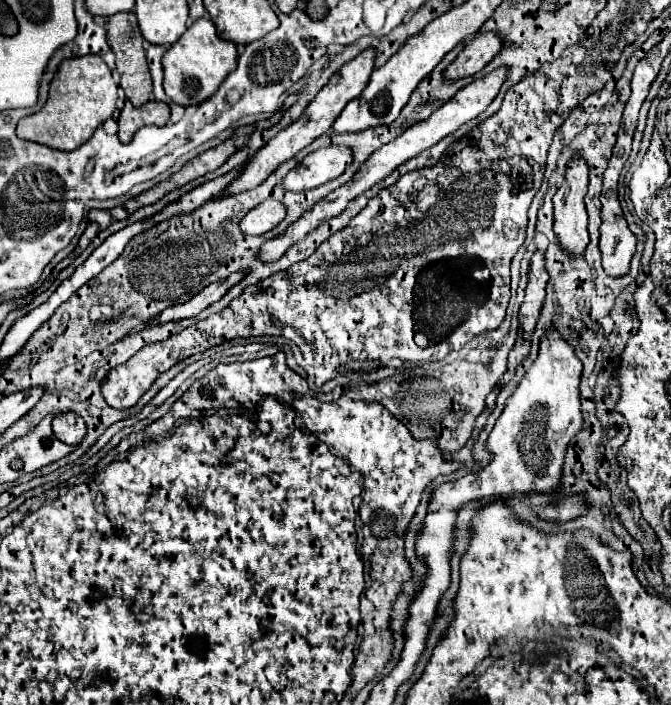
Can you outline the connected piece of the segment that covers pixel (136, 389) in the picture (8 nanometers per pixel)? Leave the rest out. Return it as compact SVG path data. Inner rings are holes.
M161 342L149 344L141 348L133 358L129 358L125 364L115 366L111 374L107 374L107 382L103 384L107 404L119 410L131 408L137 404L137 400L147 392L147 388L155 382L155 378L169 370L169 356L175 356L173 360L183 360L185 356L177 356L177 352L171 352L171 346L167 342L167 354L165 354L165 344L161 348ZM163 350L163 356L161 356Z

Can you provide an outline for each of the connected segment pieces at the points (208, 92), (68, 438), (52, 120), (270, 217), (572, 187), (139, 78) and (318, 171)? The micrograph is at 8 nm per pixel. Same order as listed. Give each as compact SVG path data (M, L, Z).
M199 18L163 54L163 70L165 70L163 88L165 88L165 94L175 104L181 104L181 106L201 104L203 100L211 98L217 92L221 82L235 68L237 68L237 46L233 42L219 38L215 24L211 20Z
M55 416L53 418L53 434L61 442L77 446L83 440L83 436L79 436L79 432L83 432L83 428L79 426L79 420L77 422L75 420L65 420L63 416Z
M89 54L65 60L51 82L47 104L39 112L19 120L17 136L23 140L47 144L57 150L75 150L87 142L107 118L113 116L117 90L119 86L101 56Z
M265 200L263 204L259 204L257 208L249 210L241 218L239 228L247 236L259 236L259 234L265 234L267 230L275 228L283 218L285 218L283 204L275 202L275 200Z
M575 158L565 174L565 182L553 196L555 204L555 226L553 232L565 254L575 258L583 254L589 242L587 232L587 212L583 198L587 194L587 174L589 168L581 158Z
M119 12L115 16L109 16L107 20L107 42L111 50L117 56L117 72L121 76L119 86L123 88L125 96L131 100L133 106L143 106L145 102L151 100L151 76L149 76L149 66L143 50L143 36L137 26L137 16L133 12Z
M327 146L319 148L299 166L295 166L285 178L283 178L283 188L291 192L307 192L315 186L325 184L327 180L333 180L345 172L345 168L351 164L351 150L345 146Z

